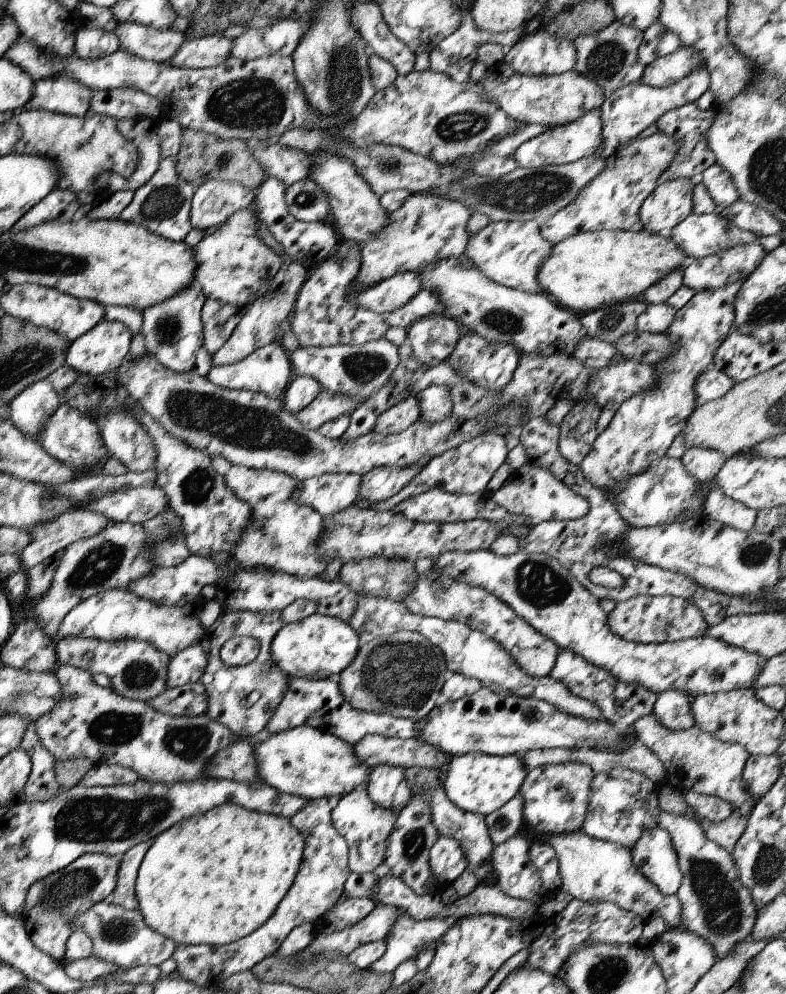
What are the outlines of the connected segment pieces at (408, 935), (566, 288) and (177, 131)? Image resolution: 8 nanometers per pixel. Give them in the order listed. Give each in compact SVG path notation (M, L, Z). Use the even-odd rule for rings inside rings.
M402 913L397 921L394 921L392 934L385 938L386 950L384 954L372 964L370 970L377 972L378 974L392 973L395 968L398 968L399 964L402 964L404 960L409 958L415 958L419 950L428 947L434 947L435 942L439 941L441 936L446 934L446 931L458 921L456 917L448 917L445 919L424 919L421 921L415 921L408 913Z
M588 231L572 235L570 238L555 244L552 254L540 267L539 283L543 292L557 304L570 308L574 312L590 312L604 305L635 301L644 291L667 274L685 268L689 262L687 254L667 233L650 234L646 231Z
M176 119L159 120L159 141L161 144L161 161L154 176L135 190L132 202L120 213L118 219L123 222L145 226L150 232L173 240L184 241L191 231L191 200L196 187L187 180L181 179L176 172L177 156L181 147L181 124Z

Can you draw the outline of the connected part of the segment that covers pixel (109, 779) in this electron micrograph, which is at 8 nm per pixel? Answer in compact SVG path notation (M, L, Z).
M100 764L94 765L91 769L81 778L79 784L84 786L111 787L114 786L114 782L131 785L140 778L137 772L120 765Z

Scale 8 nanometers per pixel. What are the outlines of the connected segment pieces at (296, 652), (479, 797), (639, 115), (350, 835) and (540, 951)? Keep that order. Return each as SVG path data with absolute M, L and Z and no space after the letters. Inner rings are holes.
M318 612L303 618L302 620L285 624L272 640L269 653L274 664L288 677L309 678L312 680L323 680L328 677L337 678L341 670L353 661L360 648L359 634L349 623L336 617L324 615Z
M468 753L453 757L447 764L443 789L458 808L488 816L519 793L527 774L522 755Z
M704 64L690 71L690 74L676 81L672 86L651 87L640 83L616 89L609 93L602 106L599 108L602 119L601 137L603 143L595 152L596 155L605 159L618 149L619 146L628 144L630 140L638 137L648 126L657 124L657 120L669 110L680 108L681 106L696 103L698 98L709 90L710 73Z
M366 786L356 787L336 803L331 812L331 821L344 836L349 846L349 869L352 873L372 873L384 863L387 840L396 824L399 813L373 803Z
M573 899L560 913L551 919L552 923L547 933L538 937L528 948L529 957L526 965L533 969L550 973L552 977L561 972L564 961L580 947L594 946L596 943L626 943L635 942L642 938L644 925L647 920L638 917L633 912L621 909L616 903L608 901L589 903Z

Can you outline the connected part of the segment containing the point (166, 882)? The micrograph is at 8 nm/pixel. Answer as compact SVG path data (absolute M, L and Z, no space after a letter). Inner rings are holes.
M234 803L218 805L204 814L196 815L177 822L174 826L171 826L168 830L165 830L153 839L152 846L150 846L148 852L144 855L137 876L135 893L139 904L138 908L143 914L144 922L150 928L153 928L165 937L172 939L178 946L224 946L233 943L234 941L239 941L241 938L252 934L257 928L260 928L274 914L274 912L276 912L278 905L282 902L282 899L286 896L288 890L290 890L290 887L298 874L304 847L304 836L289 818L270 813L251 811Z

